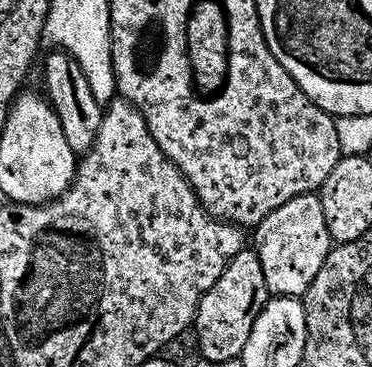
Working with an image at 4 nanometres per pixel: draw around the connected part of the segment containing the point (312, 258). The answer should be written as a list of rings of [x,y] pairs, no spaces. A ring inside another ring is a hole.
[[[310,192],[298,199],[290,199],[290,203],[278,206],[259,222],[258,252],[264,261],[269,294],[276,297],[303,298],[333,251],[332,232],[324,214],[326,205],[316,196],[315,192]],[[276,237],[284,240],[284,249],[277,253]]]

